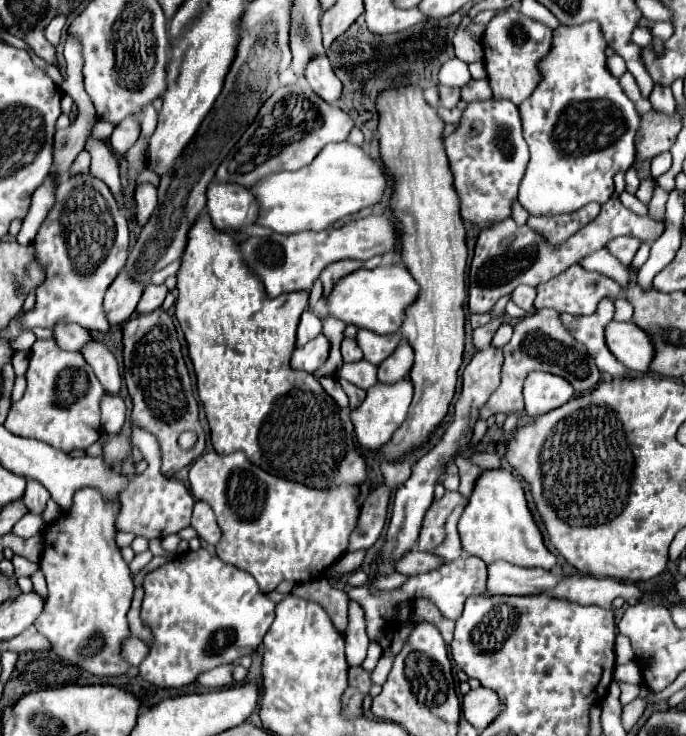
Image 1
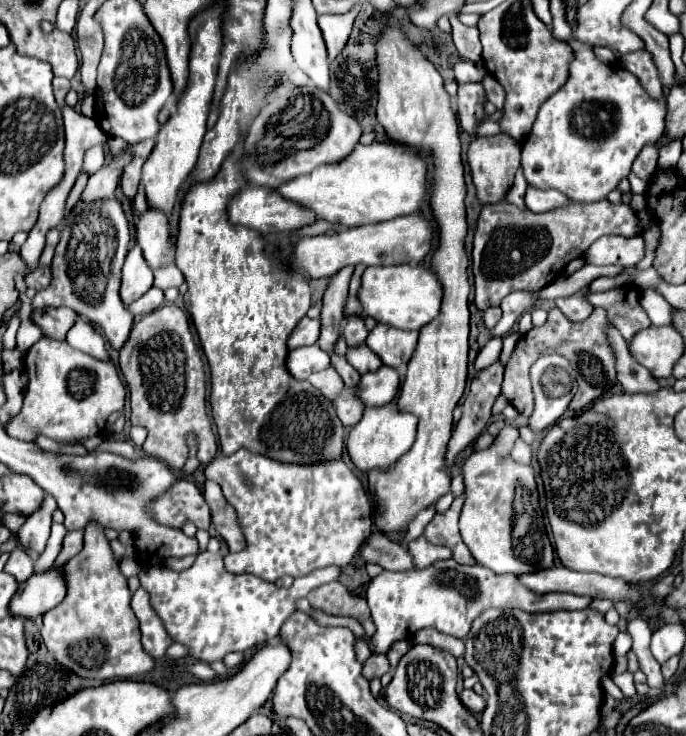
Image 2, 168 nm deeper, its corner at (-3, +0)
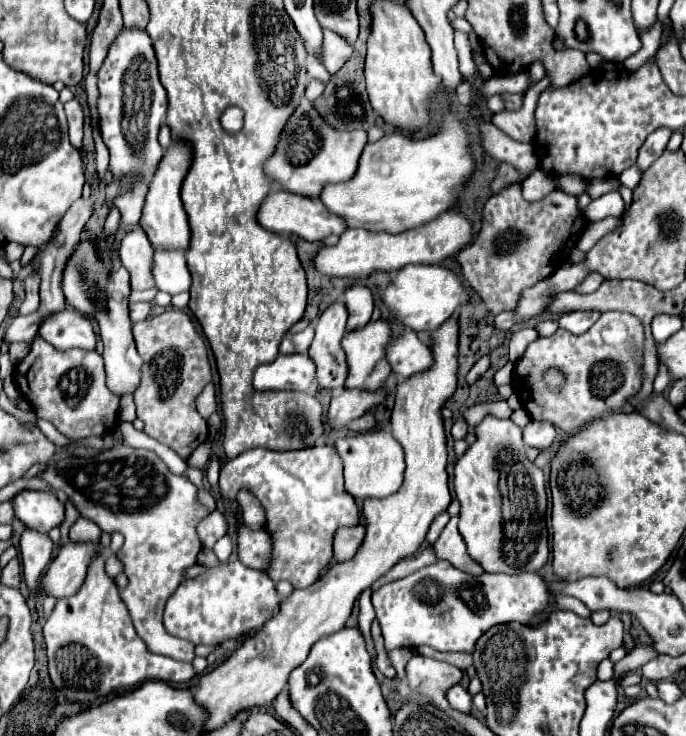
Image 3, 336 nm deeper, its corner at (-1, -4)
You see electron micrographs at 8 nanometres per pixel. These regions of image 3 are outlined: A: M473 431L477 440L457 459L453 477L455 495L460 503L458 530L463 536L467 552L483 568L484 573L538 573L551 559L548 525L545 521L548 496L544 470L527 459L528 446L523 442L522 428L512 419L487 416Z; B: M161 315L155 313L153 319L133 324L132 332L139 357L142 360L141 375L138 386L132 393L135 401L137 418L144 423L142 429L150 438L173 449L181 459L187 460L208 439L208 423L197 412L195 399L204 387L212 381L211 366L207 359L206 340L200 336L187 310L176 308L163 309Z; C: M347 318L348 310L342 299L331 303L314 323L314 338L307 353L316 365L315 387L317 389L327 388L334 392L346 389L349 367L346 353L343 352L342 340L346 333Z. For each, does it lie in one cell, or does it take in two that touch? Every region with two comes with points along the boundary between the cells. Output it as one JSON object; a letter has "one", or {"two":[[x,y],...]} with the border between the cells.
{"A":"one","B":"one","C":"one"}

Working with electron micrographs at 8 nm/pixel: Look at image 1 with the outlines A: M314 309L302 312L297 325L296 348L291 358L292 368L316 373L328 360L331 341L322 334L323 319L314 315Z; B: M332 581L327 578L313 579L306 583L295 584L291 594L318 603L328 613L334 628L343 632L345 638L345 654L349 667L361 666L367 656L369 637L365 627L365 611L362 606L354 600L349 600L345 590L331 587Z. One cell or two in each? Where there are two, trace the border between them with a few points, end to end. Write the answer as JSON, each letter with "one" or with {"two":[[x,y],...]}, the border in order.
{"A":{"two":[[321,334],[318,334],[297,348]]},"B":{"two":[[349,600],[347,602],[347,623],[344,632]]}}

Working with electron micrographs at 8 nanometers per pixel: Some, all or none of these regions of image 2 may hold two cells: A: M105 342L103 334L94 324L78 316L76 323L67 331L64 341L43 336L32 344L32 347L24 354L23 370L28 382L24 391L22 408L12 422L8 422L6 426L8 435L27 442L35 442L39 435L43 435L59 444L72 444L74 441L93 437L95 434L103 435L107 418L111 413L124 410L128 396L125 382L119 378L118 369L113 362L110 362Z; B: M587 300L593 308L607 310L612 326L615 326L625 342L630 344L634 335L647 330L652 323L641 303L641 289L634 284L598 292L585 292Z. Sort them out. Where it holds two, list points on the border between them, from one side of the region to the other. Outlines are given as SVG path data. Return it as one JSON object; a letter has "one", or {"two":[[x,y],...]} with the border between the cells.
{"A":{"two":[[64,339],[78,350],[109,361]]},"B":"one"}

